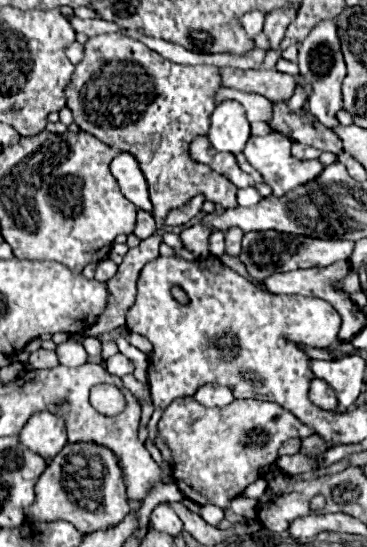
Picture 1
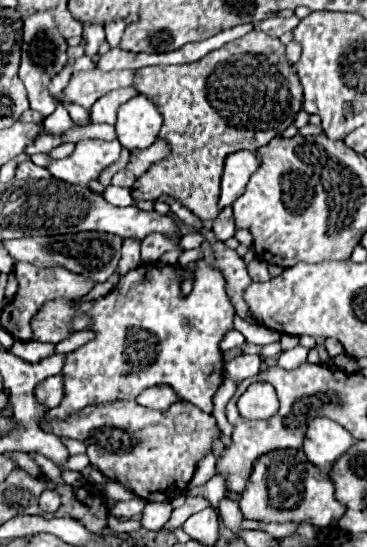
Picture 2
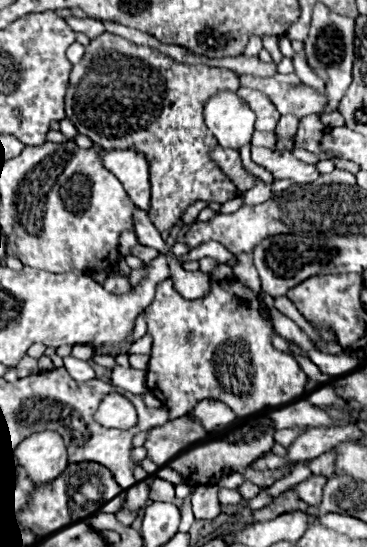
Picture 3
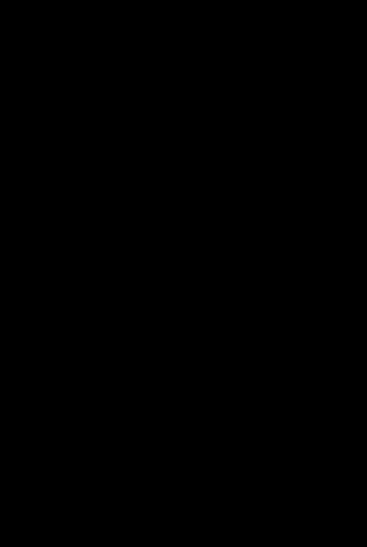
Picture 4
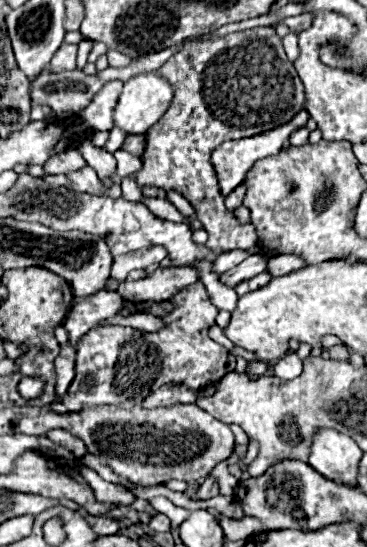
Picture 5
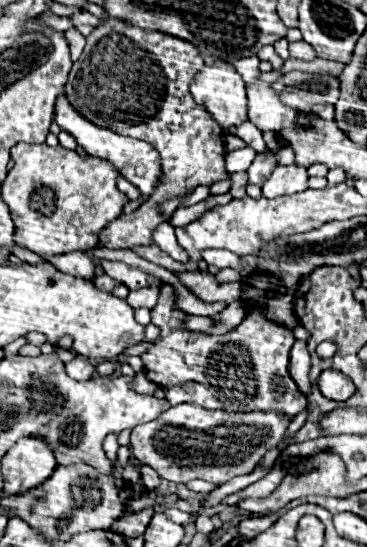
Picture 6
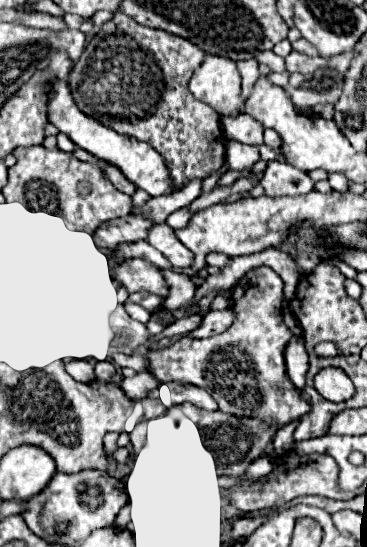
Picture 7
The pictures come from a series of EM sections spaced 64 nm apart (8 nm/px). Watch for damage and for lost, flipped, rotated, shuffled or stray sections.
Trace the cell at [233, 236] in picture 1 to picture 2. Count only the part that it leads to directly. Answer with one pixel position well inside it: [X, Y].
[131, 259]

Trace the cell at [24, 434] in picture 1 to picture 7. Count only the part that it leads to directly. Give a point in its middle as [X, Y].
[25, 470]

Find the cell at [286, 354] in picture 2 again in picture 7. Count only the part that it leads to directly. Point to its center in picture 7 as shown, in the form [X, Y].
[82, 371]

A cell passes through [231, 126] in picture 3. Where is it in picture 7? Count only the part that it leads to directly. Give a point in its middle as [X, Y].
[217, 84]

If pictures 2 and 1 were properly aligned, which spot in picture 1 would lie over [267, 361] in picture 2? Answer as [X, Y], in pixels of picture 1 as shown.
[99, 361]

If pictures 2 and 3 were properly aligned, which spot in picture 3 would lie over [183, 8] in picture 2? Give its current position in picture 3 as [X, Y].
[185, 11]

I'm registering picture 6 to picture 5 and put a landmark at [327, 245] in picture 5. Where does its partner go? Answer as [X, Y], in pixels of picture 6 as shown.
[39, 245]

